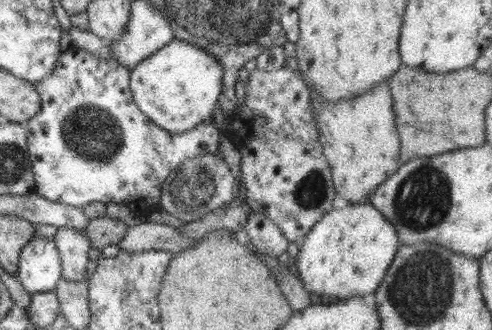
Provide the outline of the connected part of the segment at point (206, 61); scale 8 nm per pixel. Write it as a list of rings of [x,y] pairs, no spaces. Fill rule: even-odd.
[[[173,39],[130,70],[130,88],[137,107],[169,133],[185,133],[208,119],[223,89],[223,65],[209,52]]]

